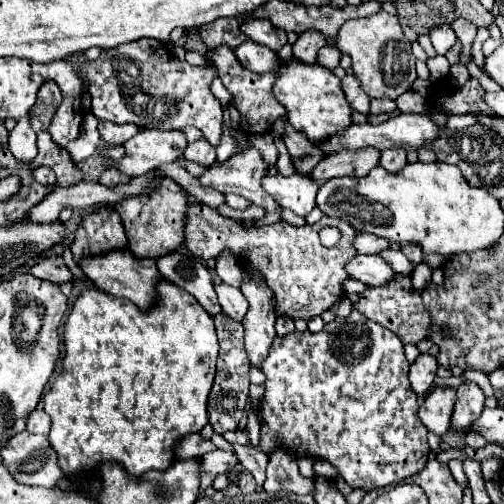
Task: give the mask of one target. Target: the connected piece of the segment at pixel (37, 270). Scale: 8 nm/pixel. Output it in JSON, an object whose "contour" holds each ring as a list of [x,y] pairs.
{"contour":[[[53,255],[53,257],[47,257],[47,259],[39,261],[37,265],[33,265],[29,269],[29,273],[35,275],[35,277],[39,277],[39,279],[51,281],[51,283],[73,281],[73,273],[69,271],[69,267],[65,265],[65,261],[63,261],[61,255]]]}

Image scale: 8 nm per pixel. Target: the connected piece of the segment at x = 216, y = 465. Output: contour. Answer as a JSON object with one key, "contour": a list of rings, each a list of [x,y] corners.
{"contour":[[[211,451],[199,457],[201,463],[201,473],[213,473],[213,475],[221,475],[225,473],[229,467],[233,467],[237,463],[237,455],[231,451]]]}

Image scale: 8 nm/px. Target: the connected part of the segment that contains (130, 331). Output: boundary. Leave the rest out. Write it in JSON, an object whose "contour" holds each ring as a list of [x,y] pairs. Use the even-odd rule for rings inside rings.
{"contour":[[[161,281],[157,293],[157,305],[143,313],[131,301],[111,297],[97,289],[85,289],[63,327],[63,371],[45,395],[43,409],[51,417],[49,443],[59,457],[63,475],[91,497],[101,493],[103,483],[97,467],[105,461],[121,463],[133,477],[141,477],[151,469],[165,471],[175,463],[175,443],[185,435],[199,433],[209,423],[207,399],[213,387],[219,351],[213,317],[193,295],[175,287],[171,281]]]}

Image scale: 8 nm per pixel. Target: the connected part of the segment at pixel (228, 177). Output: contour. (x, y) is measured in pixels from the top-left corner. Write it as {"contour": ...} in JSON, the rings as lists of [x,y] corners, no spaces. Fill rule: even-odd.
{"contour":[[[247,149],[243,153],[233,155],[231,159],[223,161],[223,163],[215,161],[213,165],[209,165],[205,169],[205,173],[199,177],[199,183],[203,187],[213,187],[213,189],[217,189],[221,193],[237,193],[237,195],[243,195],[245,199],[253,201],[255,205],[265,207],[265,219],[255,222],[254,226],[264,225],[265,223],[277,223],[277,221],[281,221],[281,207],[265,191],[259,191],[259,183],[261,183],[261,177],[265,175],[265,169],[267,167],[269,165],[261,159],[261,153],[257,149]]]}

